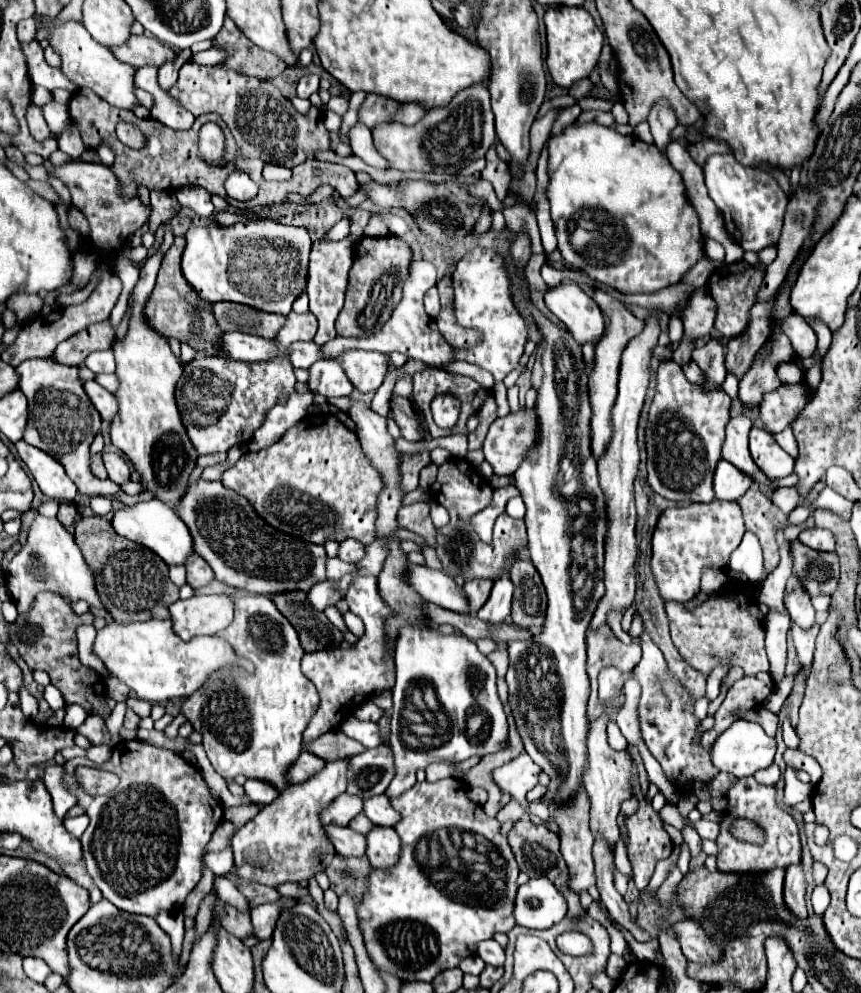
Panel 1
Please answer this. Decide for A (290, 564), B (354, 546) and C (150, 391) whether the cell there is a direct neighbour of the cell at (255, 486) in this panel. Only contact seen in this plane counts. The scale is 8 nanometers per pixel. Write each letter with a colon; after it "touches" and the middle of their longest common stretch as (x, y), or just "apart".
A: touches (265, 519)
B: touches (354, 538)
C: apart

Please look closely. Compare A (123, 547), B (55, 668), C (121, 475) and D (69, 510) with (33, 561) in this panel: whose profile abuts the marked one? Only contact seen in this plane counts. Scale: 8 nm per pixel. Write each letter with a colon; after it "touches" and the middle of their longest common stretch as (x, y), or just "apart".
A: touches (91, 570)
B: touches (42, 593)
C: apart
D: touches (60, 522)

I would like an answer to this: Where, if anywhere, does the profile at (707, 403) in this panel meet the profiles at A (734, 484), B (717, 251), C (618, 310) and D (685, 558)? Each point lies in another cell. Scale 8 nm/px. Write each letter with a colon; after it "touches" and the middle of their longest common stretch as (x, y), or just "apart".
A: touches (712, 478)
B: apart
C: apart
D: touches (700, 502)

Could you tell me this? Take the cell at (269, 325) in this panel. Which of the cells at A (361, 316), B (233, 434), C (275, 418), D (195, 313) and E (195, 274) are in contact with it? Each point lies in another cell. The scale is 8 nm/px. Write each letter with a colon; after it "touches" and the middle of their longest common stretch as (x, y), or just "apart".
A: apart
B: touches (281, 327)
C: apart
D: touches (216, 320)
E: touches (252, 307)

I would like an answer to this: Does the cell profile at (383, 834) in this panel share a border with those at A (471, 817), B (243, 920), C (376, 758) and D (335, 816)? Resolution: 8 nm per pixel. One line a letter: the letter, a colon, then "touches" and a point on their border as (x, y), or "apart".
A: touches (400, 853)
B: apart
C: apart
D: apart

